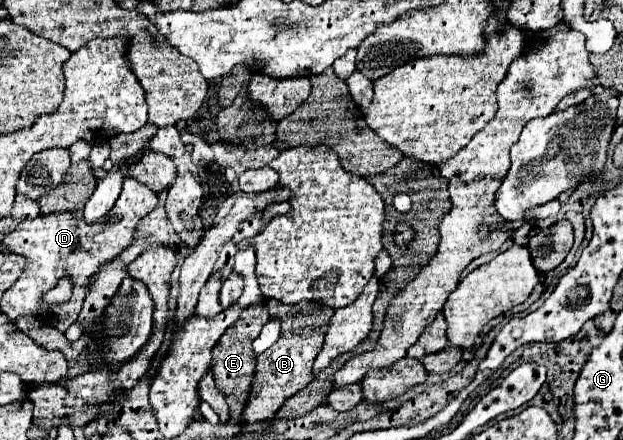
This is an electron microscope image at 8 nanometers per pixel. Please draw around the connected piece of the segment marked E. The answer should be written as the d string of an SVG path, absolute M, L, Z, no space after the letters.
M255 304L251 308L245 308L243 316L239 316L239 320L225 330L223 338L213 348L211 368L213 368L215 384L227 398L231 418L241 418L243 408L247 404L247 396L251 392L251 380L253 380L253 374L255 374L255 358L257 358L251 344L259 336L261 328L263 328L263 324L267 324L267 320L269 320L269 312L267 312L265 304Z

